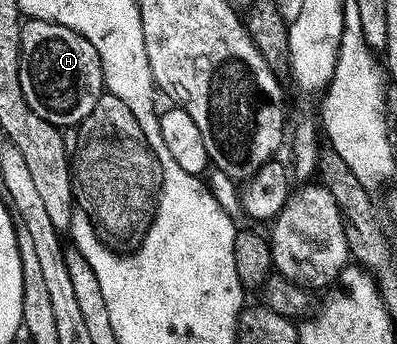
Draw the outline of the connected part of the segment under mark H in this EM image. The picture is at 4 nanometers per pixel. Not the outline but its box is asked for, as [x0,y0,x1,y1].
[20,18,105,128]

